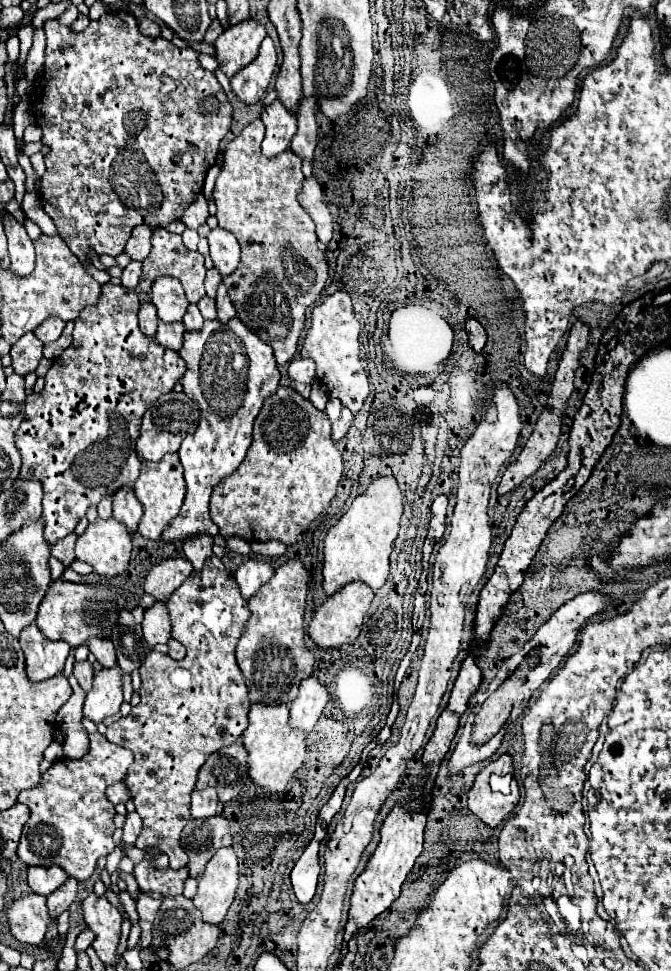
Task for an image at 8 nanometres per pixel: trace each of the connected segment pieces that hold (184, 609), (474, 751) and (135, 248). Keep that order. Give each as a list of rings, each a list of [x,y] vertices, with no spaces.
[[[218,557],[208,559],[206,567],[200,573],[192,573],[190,579],[186,579],[186,583],[172,593],[172,597],[166,601],[166,607],[172,619],[172,637],[186,647],[186,657],[182,661],[176,661],[170,655],[150,653],[144,659],[140,667],[140,705],[134,707],[128,717],[112,723],[106,731],[106,739],[134,753],[134,763],[128,769],[126,785],[132,793],[136,811],[142,817],[142,833],[136,845],[144,845],[144,849],[156,847],[164,851],[170,857],[170,867],[180,869],[188,863],[188,855],[180,847],[180,833],[192,819],[190,793],[194,789],[198,769],[214,751],[238,741],[248,727],[246,715],[250,709],[250,701],[242,673],[236,665],[234,647],[246,629],[250,609],[242,599],[238,585],[228,575],[224,563]]]
[[[464,733],[464,737],[460,735],[460,741],[456,743],[456,749],[452,751],[452,757],[450,757],[450,773],[458,773],[472,763],[488,759],[500,747],[500,741],[502,741],[502,733],[496,733],[490,741],[486,741],[482,745],[474,745],[466,737],[466,733]]]
[[[146,225],[134,227],[132,237],[128,239],[124,253],[132,261],[144,261],[150,253],[150,235],[152,235],[152,227],[146,227]]]

